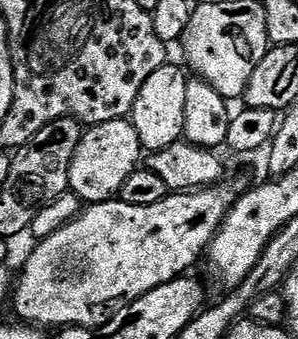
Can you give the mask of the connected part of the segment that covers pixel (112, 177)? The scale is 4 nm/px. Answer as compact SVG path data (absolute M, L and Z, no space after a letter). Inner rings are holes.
M129 119L91 124L83 131L80 146L76 146L76 154L72 158L70 191L76 193L87 205L113 200L124 182L128 182L128 178L139 167L138 159L141 156L143 159L144 149Z

